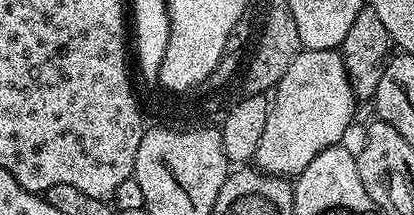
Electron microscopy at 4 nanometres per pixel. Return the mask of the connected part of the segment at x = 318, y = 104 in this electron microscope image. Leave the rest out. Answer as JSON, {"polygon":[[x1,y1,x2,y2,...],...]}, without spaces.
{"polygon":[[302,49,288,63,288,71,280,79,280,83,272,90,272,104,269,106,267,123,261,132,259,146,252,158,253,164,261,172,275,177,287,179,297,178,298,174,328,147,339,144,343,139,353,117,358,99,351,89,347,71,343,65,342,54,338,49]]}

